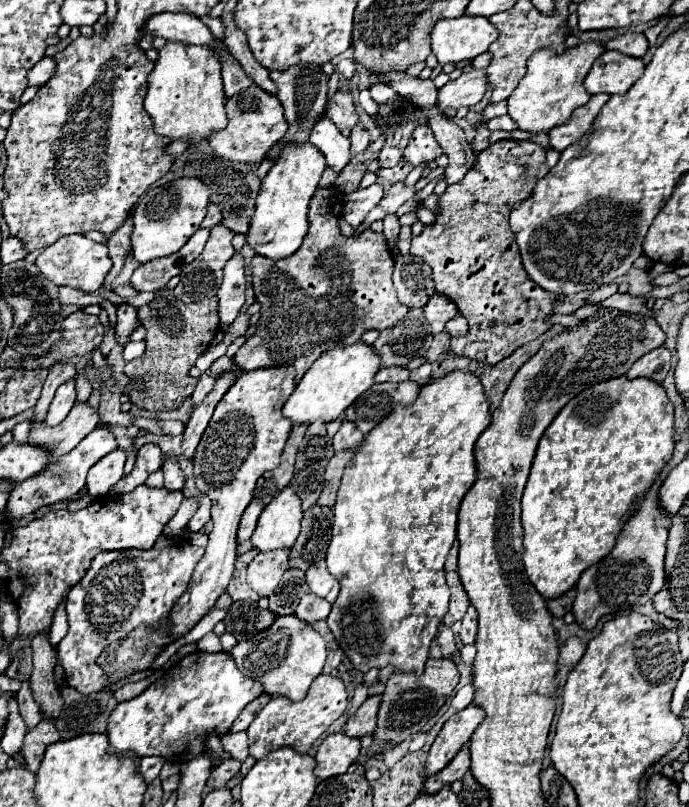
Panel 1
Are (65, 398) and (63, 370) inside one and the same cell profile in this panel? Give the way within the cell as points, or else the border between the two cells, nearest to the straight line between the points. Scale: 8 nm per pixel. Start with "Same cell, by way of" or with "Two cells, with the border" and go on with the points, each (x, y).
Two cells, with the border (45, 421), (45, 416), (55, 397), (57, 388), (63, 382), (75, 378)

